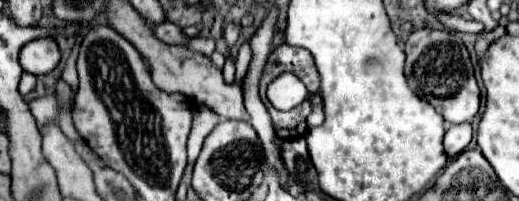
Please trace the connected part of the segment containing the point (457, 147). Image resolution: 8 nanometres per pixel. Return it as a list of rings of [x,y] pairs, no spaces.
[[[469,123],[447,125],[443,145],[445,145],[445,153],[447,153],[449,157],[459,155],[469,143],[471,143],[471,125],[469,125]]]

